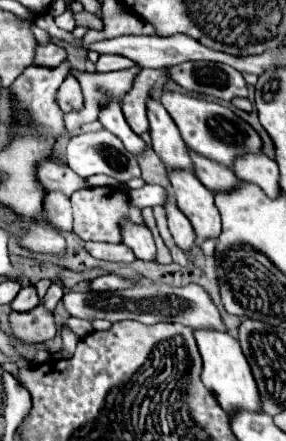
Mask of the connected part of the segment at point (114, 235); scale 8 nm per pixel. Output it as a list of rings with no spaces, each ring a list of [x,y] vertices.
[[[86,188],[74,192],[70,198],[74,206],[74,232],[86,242],[92,240],[92,242],[118,244],[122,242],[120,228],[124,220],[130,220],[134,224],[144,224],[142,210],[130,202],[128,192],[124,188]]]

